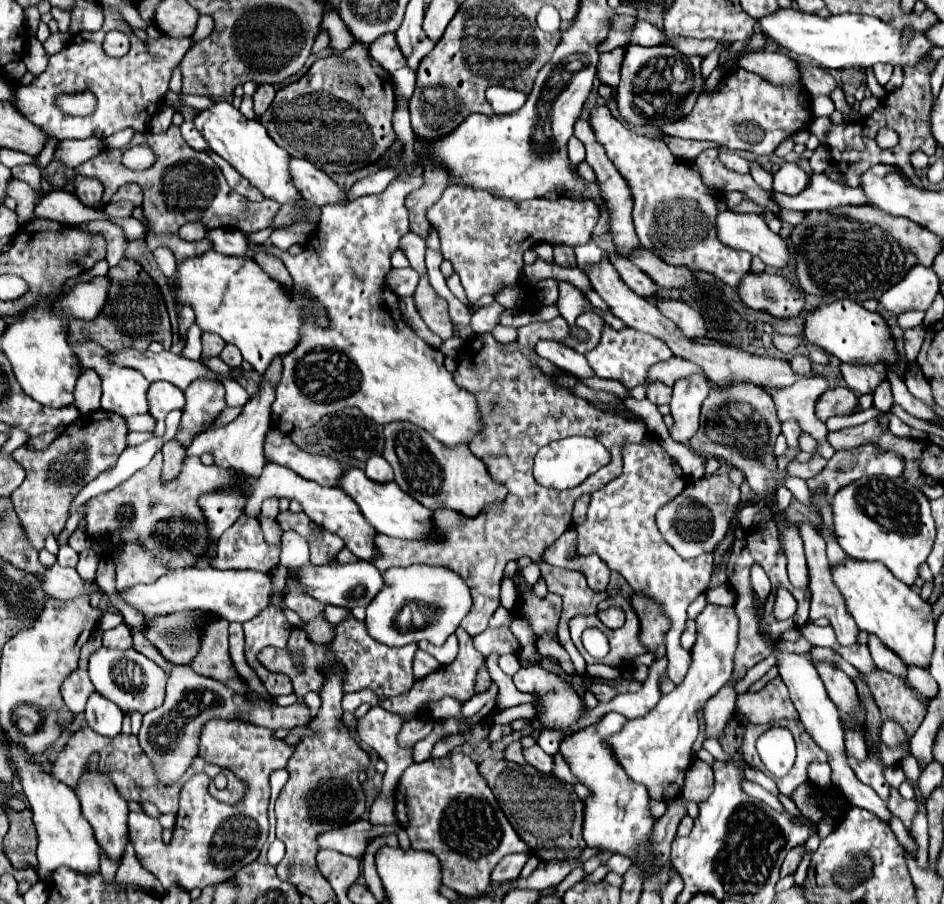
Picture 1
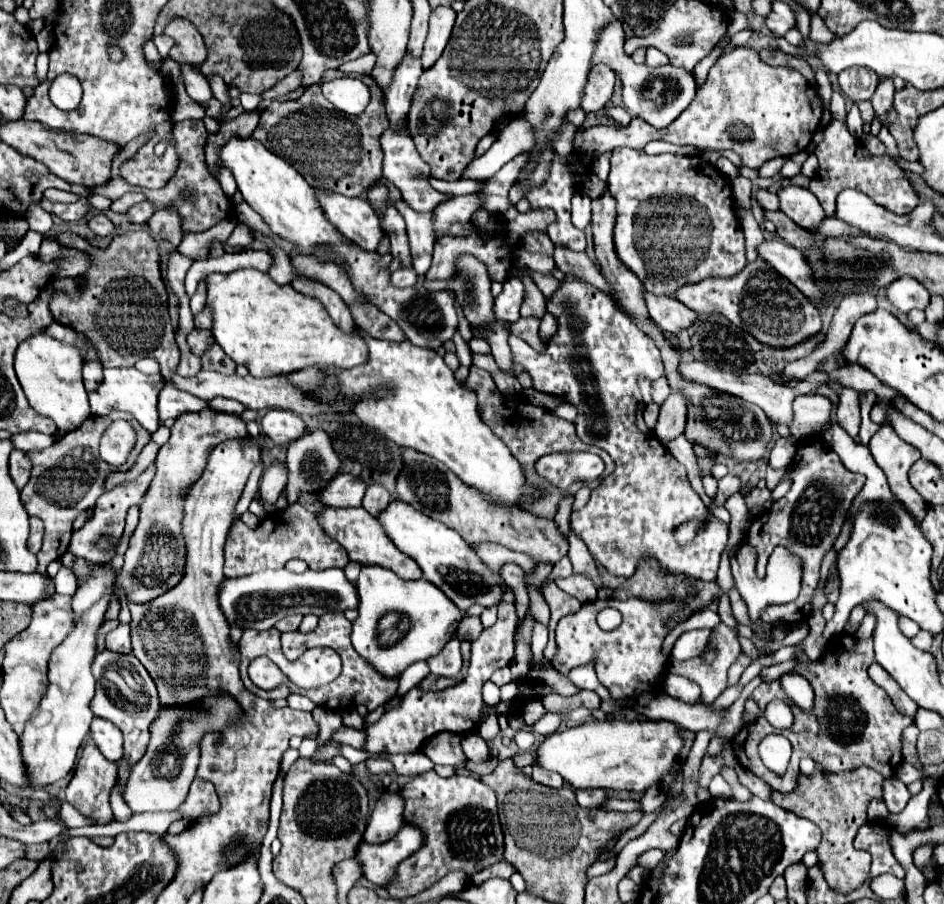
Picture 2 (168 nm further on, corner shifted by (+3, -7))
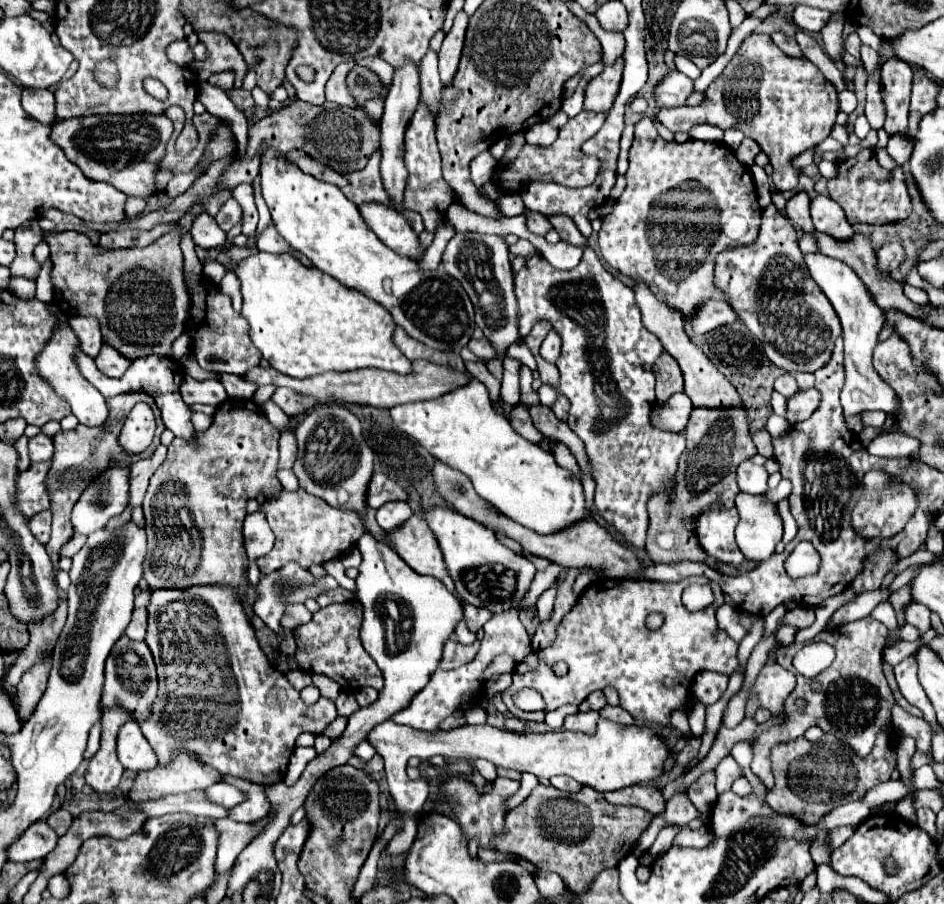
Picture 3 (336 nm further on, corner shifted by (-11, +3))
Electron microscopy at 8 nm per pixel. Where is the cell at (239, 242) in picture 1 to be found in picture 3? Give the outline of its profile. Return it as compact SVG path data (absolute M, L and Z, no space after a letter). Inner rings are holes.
M202 213L202 217L198 217L196 225L192 225L190 235L194 243L202 249L216 249L226 241L226 233L216 225L216 221L208 213Z

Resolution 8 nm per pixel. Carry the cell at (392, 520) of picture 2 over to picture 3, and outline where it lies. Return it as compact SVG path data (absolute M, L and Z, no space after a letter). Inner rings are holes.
M446 507L424 511L424 521L430 525L430 529L436 531L436 539L444 553L448 571L466 603L484 607L492 615L510 611L512 607L516 609L522 603L536 575L536 567L524 555L518 555L512 549L504 547L492 529Z

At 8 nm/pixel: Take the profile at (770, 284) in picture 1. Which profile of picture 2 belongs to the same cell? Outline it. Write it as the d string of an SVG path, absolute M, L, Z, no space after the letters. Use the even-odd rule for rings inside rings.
M756 259L752 265L746 265L732 279L706 279L682 285L674 293L674 297L696 313L718 311L726 315L734 325L742 327L744 331L750 331L750 335L754 335L758 341L772 347L792 347L808 335L818 333L822 327L816 305L788 279L784 279L766 263L762 263L762 259Z

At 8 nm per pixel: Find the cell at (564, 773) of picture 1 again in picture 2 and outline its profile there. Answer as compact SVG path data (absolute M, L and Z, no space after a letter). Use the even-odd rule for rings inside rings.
M582 789L582 791L574 791L574 793L582 807L598 807L606 799L606 793L602 789Z

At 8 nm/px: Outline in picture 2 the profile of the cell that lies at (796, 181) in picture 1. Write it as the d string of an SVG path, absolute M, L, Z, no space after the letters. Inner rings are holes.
M800 185L780 187L778 199L780 199L780 209L796 225L800 225L808 231L814 231L814 227L824 219L822 205L814 197L814 193L810 193L810 189L806 189L806 187L800 187Z

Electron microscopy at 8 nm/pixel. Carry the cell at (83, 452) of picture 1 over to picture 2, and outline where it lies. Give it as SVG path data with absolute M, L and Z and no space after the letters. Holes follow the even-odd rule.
M114 411L114 413L106 415L106 417L94 417L92 415L78 429L62 435L52 447L42 449L42 451L26 453L26 457L32 463L32 475L30 475L30 481L26 483L26 487L20 491L20 499L22 499L22 505L24 505L28 515L40 517L44 521L44 545L42 545L42 549L38 553L38 571L44 573L46 565L50 561L60 559L68 551L74 519L82 511L86 511L88 507L94 507L96 499L102 495L104 477L110 471L126 471L126 469L130 469L134 465L134 459L138 457L140 449L148 443L148 437L150 437L148 431L144 427L140 427L132 415L122 415L122 413ZM116 419L126 419L136 431L136 447L132 449L126 463L120 465L120 469L108 465L98 453L102 433Z

